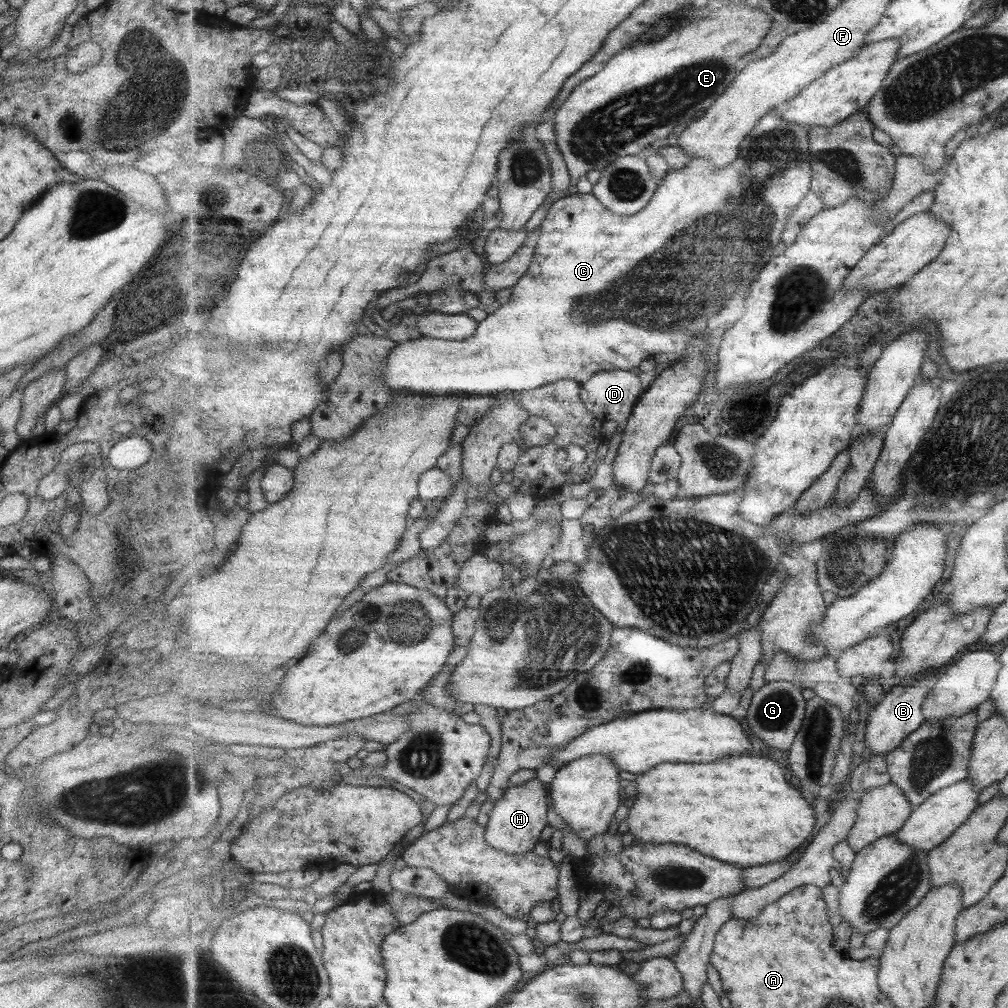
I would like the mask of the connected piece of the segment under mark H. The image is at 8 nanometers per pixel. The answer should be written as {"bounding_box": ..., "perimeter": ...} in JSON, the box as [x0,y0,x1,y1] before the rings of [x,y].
{"bounding_box":[486,777,552,855],"perimeter":[[[535,777],[525,784],[515,785],[507,789],[493,809],[489,812],[486,827],[486,841],[493,847],[505,852],[522,855],[532,851],[541,838],[541,832],[550,826],[548,812],[552,808],[549,785]]]}

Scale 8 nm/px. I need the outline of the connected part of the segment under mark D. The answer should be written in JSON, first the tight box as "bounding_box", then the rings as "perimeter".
{"bounding_box":[582,369,646,424],"perimeter":[[[625,369],[597,372],[582,385],[586,407],[599,419],[627,424],[640,396],[646,389],[637,374]]]}

